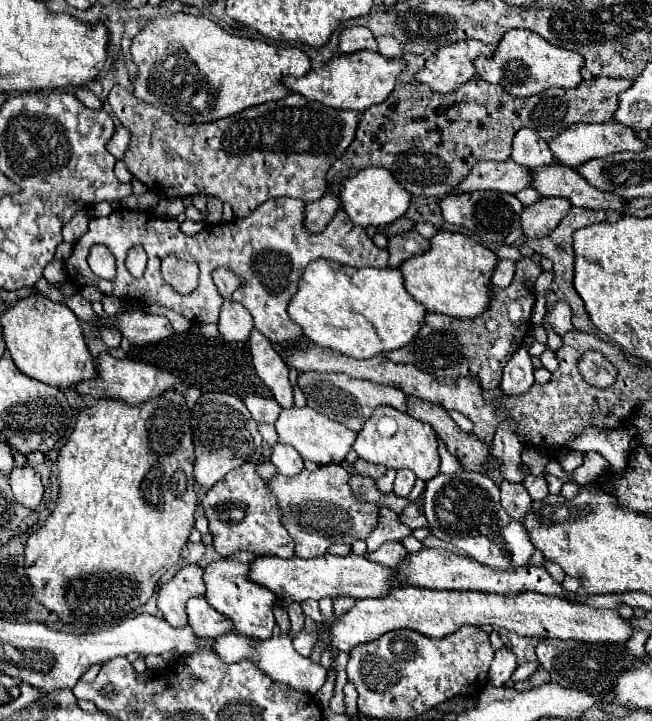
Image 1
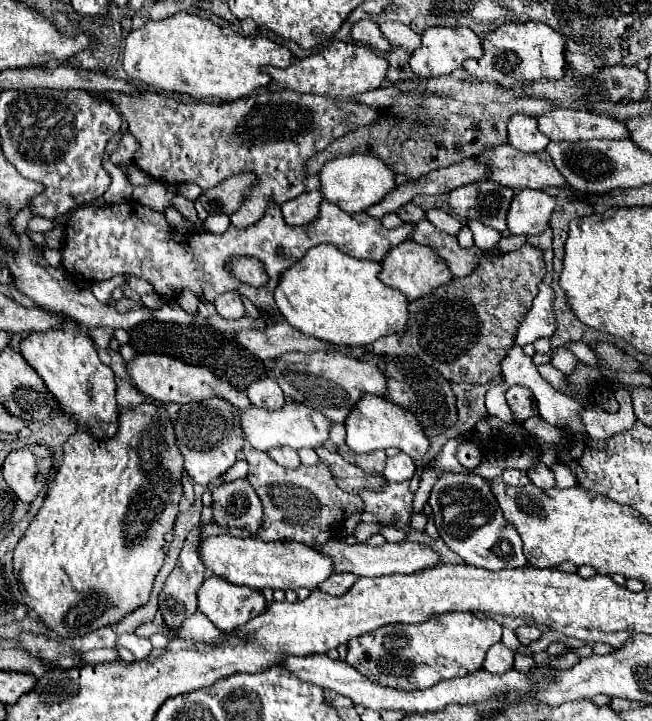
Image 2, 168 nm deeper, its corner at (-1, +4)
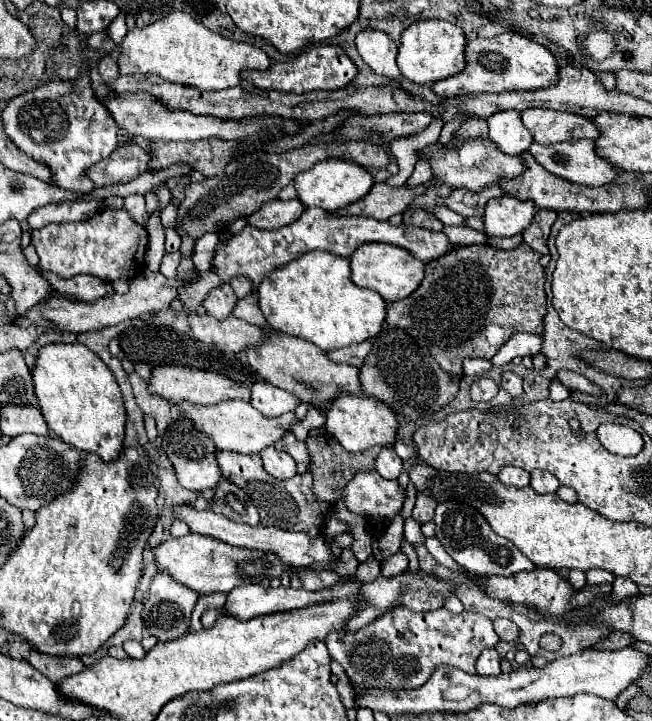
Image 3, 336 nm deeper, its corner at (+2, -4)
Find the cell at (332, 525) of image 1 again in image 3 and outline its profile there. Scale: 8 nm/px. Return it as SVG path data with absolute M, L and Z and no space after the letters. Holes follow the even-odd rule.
M217 452L217 462L221 466L221 472L225 478L229 478L233 484L237 484L243 492L249 494L251 502L257 506L261 524L263 526L275 526L289 532L305 532L307 536L319 536L323 530L323 524L329 518L331 504L321 502L313 492L313 476L309 476L309 470L305 474L295 474L289 480L277 480L269 476L263 470L261 456L259 454L237 454L237 452Z

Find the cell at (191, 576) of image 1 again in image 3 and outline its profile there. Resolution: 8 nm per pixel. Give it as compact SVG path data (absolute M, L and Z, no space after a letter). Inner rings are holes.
M159 572L153 578L147 602L143 604L145 626L161 642L177 640L189 630L191 612L197 600L197 592L169 580L165 572Z

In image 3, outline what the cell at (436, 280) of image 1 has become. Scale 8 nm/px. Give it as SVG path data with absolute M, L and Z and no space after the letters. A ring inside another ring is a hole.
M381 242L363 244L357 248L357 252L353 252L349 262L351 262L351 280L361 288L381 294L385 302L403 300L405 296L413 294L419 288L421 280L425 278L425 262L413 258L409 250L391 244L381 244Z

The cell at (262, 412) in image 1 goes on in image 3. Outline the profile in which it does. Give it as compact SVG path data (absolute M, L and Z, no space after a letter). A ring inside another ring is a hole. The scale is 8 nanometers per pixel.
M255 382L251 386L251 404L261 414L273 418L273 416L281 416L285 412L295 410L299 400L293 394L277 388L269 382Z

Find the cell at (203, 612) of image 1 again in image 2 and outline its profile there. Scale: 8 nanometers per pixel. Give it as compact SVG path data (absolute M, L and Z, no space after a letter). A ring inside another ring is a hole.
M220 576L204 580L198 592L198 610L202 610L218 630L230 632L232 628L246 624L266 608L262 590L228 584Z

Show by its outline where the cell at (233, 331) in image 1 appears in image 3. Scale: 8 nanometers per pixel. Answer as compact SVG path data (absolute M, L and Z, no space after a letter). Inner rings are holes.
M225 284L225 286L219 286L219 288L213 288L207 296L207 300L203 302L205 310L215 316L217 320L225 320L227 316L231 316L233 312L233 306L237 304L237 296L233 294L231 286Z

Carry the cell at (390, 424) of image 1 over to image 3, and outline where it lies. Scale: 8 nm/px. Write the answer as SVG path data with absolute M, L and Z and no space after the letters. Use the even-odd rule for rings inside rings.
M355 394L355 396L339 396L337 400L333 400L329 412L327 412L327 434L331 434L347 452L365 452L373 446L383 446L383 448L391 448L397 442L397 416L395 412L387 406L381 404L375 398L367 398L363 394Z

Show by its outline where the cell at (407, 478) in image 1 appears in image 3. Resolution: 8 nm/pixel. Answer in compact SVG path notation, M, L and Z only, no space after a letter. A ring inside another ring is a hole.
M383 448L381 454L377 456L375 468L385 480L397 480L403 472L403 460L395 454L393 448Z

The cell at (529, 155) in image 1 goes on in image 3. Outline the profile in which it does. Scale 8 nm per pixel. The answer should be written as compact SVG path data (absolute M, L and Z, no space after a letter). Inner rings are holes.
M497 112L487 118L489 138L505 154L523 154L533 144L533 134L521 124L519 112Z

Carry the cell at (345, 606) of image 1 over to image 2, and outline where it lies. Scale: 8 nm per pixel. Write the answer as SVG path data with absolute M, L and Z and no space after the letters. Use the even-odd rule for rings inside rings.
M340 572L340 574L332 574L328 576L328 580L320 582L320 590L326 592L326 594L332 594L332 596L342 596L344 592L348 592L348 588L352 588L352 584L356 582L358 578L354 574L348 574L348 572Z

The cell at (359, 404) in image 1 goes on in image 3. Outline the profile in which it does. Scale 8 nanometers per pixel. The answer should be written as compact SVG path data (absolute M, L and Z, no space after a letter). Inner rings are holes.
M273 332L269 340L265 340L259 348L247 350L247 364L265 380L281 390L293 392L303 404L315 406L319 410L331 408L331 402L341 394L357 394L361 390L359 370L349 364L337 364L327 358L323 350L319 350L315 344L285 336L279 332Z

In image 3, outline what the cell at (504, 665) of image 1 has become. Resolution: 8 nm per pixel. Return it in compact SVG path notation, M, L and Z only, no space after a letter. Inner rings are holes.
M489 648L489 650L481 652L481 656L477 658L477 672L481 676L497 676L497 674L501 674L499 662L501 662L501 656L497 654L497 650Z

